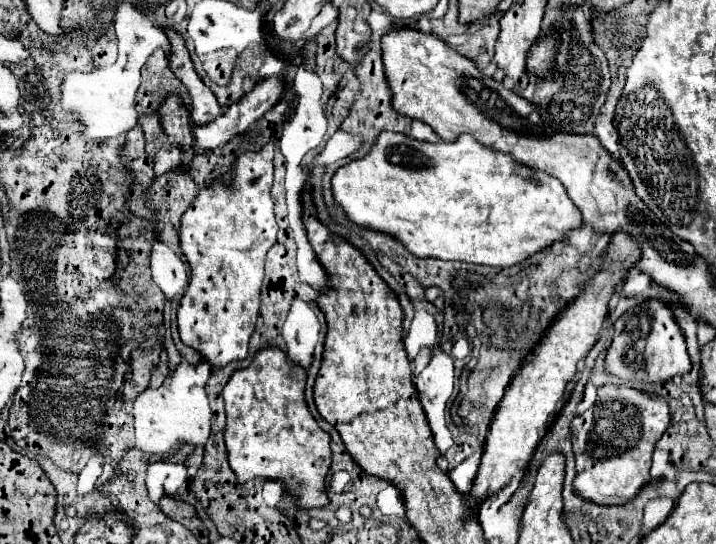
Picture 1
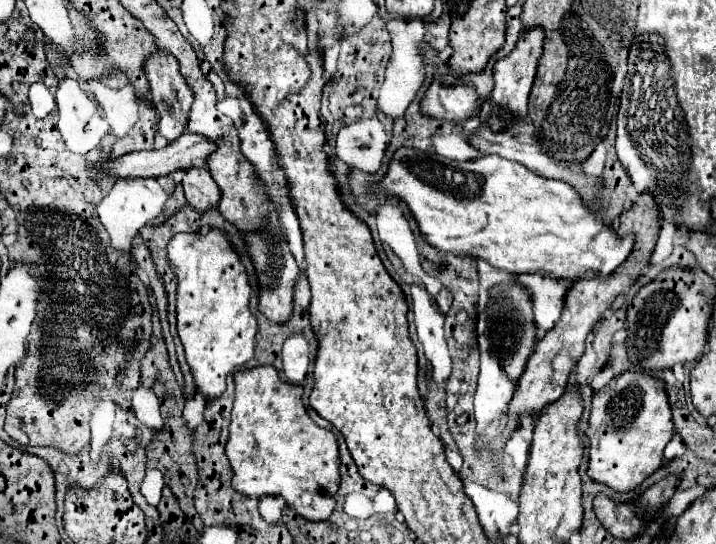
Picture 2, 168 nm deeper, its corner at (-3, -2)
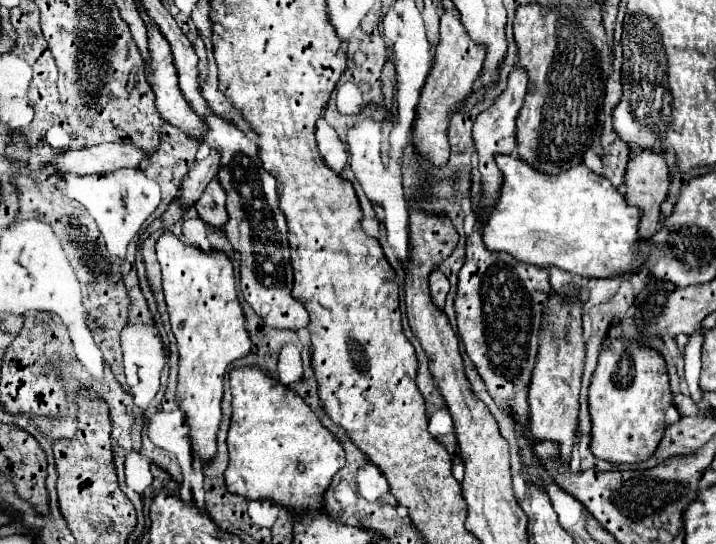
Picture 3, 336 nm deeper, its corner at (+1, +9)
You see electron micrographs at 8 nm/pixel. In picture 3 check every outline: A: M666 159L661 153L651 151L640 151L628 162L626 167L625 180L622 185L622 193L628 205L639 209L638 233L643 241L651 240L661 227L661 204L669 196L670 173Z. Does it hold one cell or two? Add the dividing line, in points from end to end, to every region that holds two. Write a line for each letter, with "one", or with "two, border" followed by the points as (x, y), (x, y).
A: one

